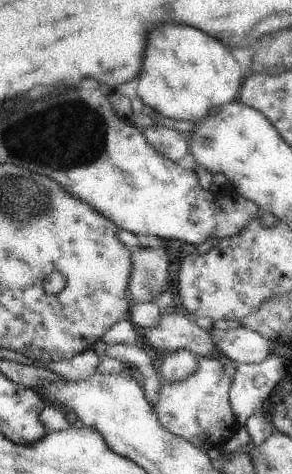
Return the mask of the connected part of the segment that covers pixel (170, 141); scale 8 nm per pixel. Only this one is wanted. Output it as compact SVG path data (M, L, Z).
M157 124L144 129L143 135L151 147L155 147L155 151L166 157L167 161L189 164L188 143L184 134Z

